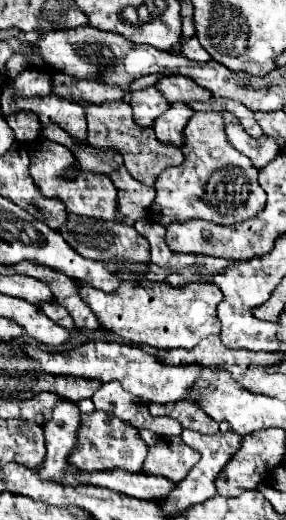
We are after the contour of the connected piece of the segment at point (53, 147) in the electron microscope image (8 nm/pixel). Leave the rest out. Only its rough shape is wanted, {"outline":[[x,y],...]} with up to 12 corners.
{"outline":[[46,140],[30,154],[30,174],[46,198],[72,214],[124,220],[108,176],[80,170],[74,154]]}

